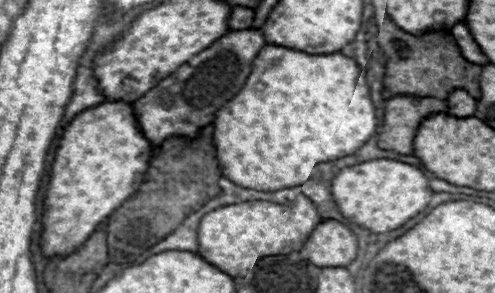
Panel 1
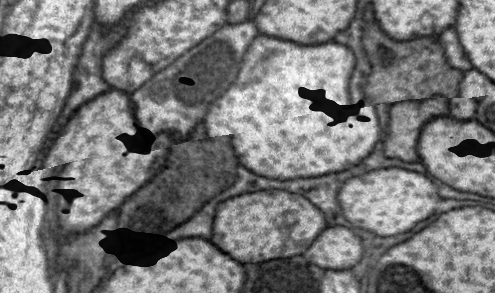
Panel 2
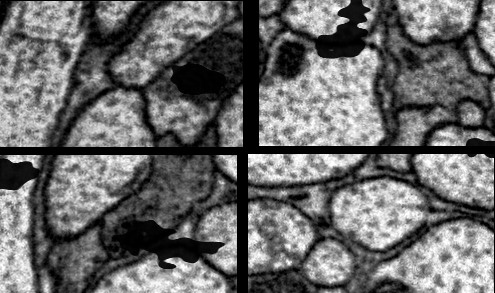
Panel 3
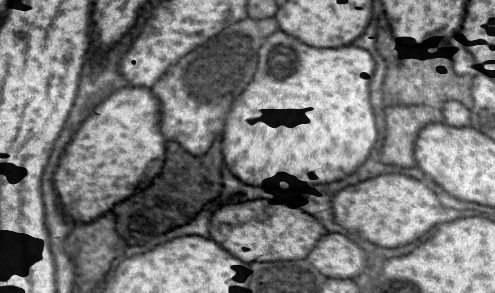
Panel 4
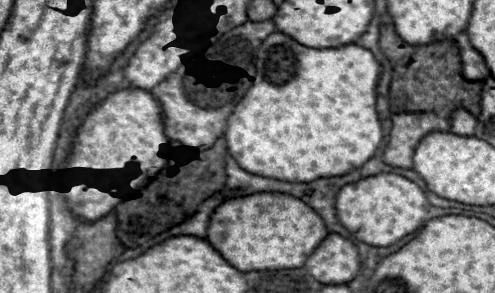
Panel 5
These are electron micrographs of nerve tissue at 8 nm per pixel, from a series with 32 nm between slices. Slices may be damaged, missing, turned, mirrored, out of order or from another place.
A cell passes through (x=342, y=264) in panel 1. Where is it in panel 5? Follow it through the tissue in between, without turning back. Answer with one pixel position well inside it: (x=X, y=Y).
(x=336, y=261)

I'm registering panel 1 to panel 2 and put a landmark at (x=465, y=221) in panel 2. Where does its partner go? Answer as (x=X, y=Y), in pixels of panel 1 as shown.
(x=458, y=217)

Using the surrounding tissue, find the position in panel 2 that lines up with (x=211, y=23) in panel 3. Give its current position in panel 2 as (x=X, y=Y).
(x=204, y=28)

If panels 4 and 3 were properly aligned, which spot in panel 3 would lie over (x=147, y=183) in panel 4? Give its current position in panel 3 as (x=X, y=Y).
(x=138, y=188)

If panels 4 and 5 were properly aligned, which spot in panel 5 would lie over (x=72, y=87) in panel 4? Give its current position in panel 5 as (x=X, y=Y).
(x=69, y=85)

